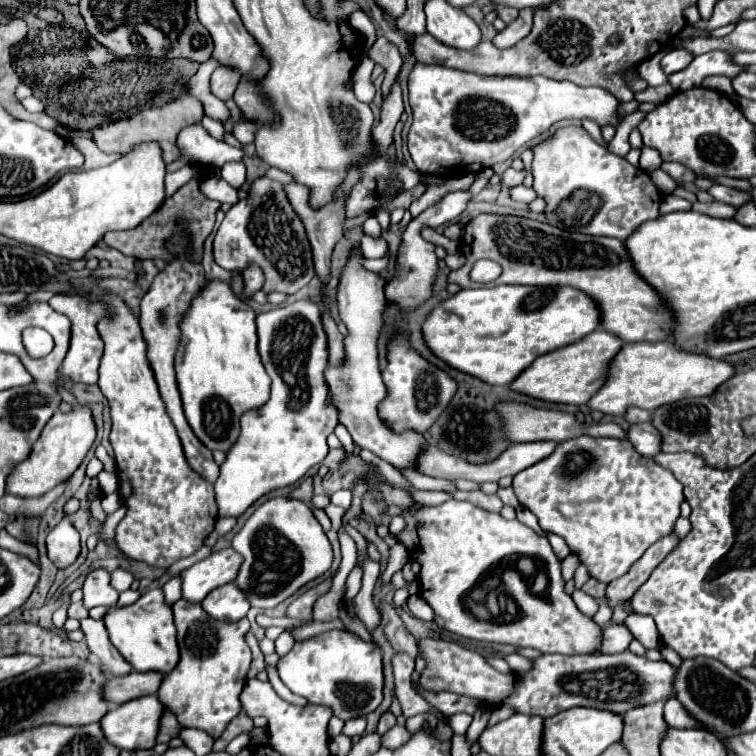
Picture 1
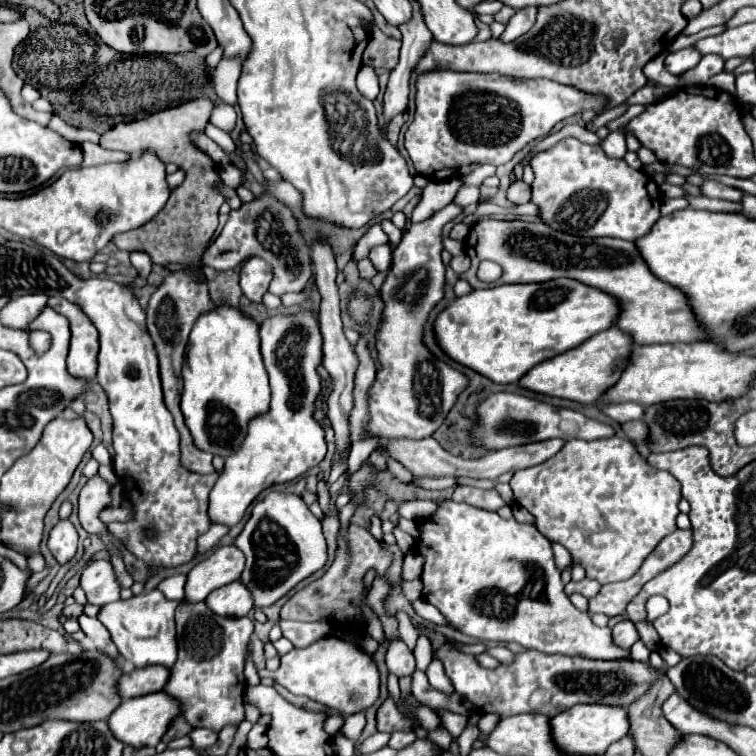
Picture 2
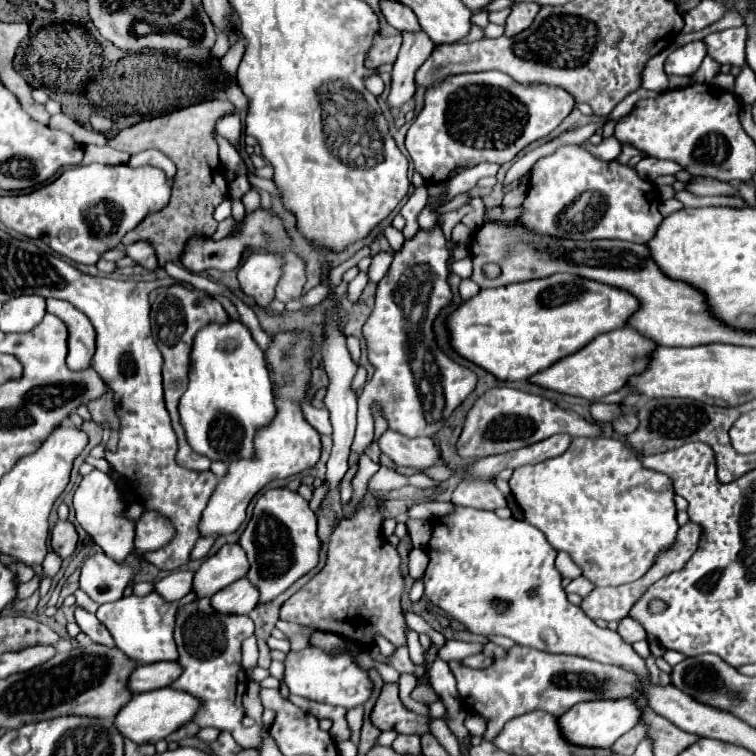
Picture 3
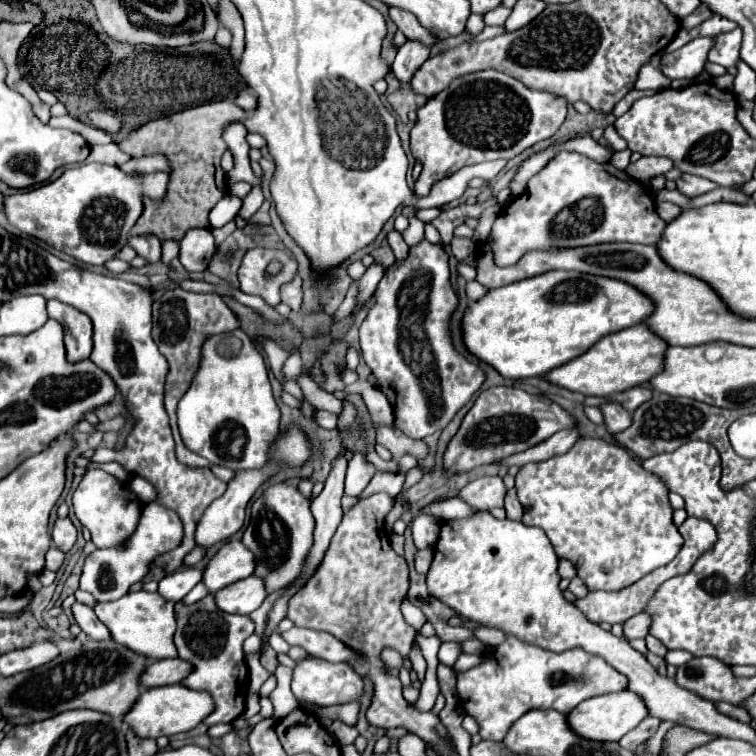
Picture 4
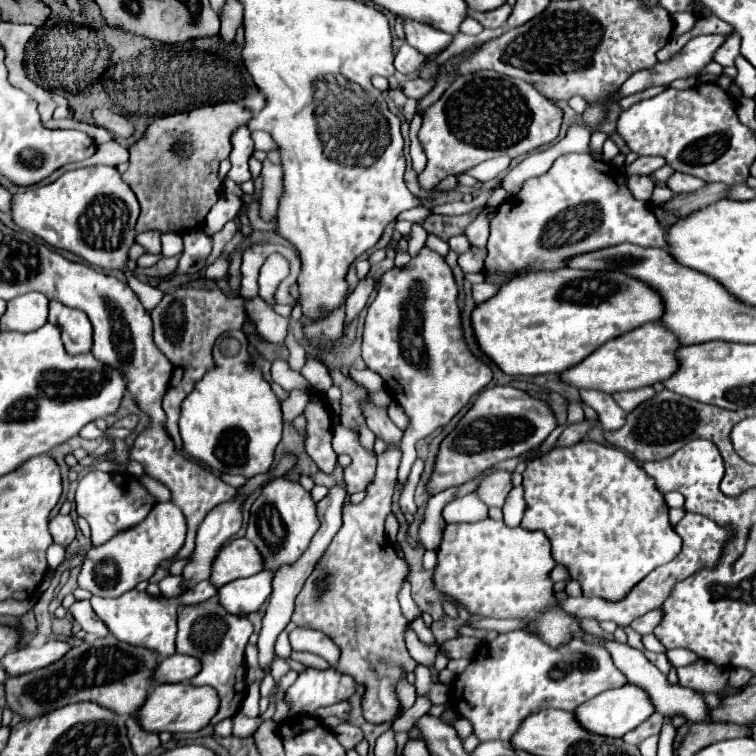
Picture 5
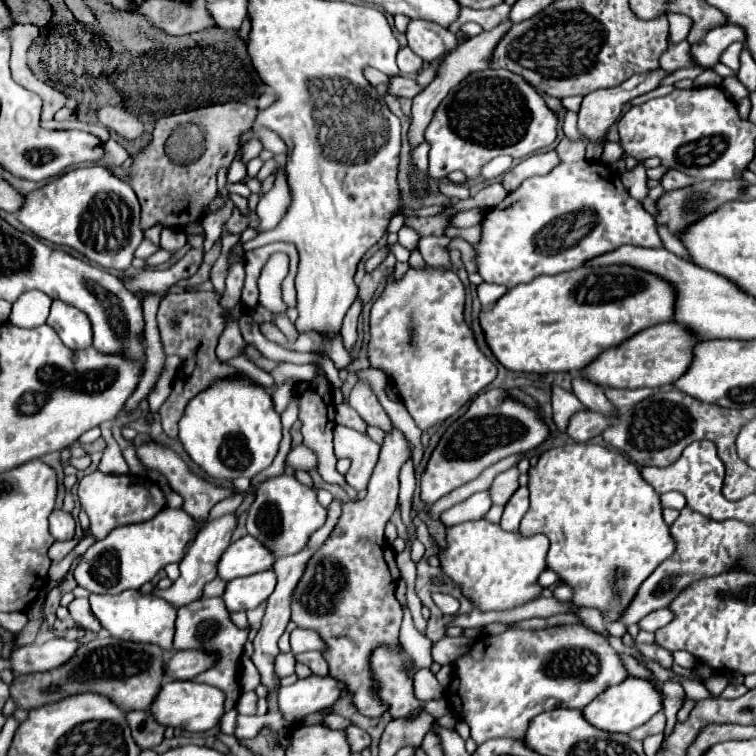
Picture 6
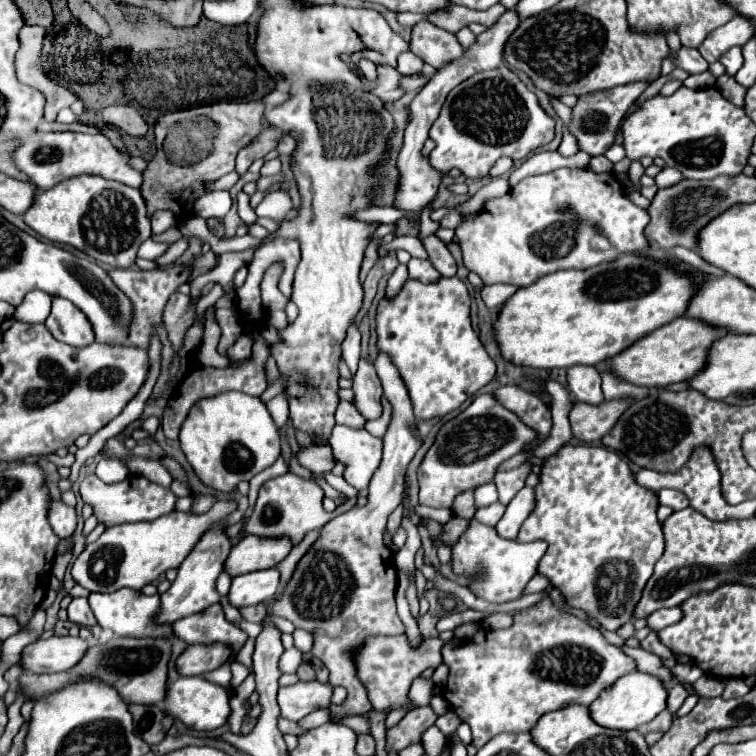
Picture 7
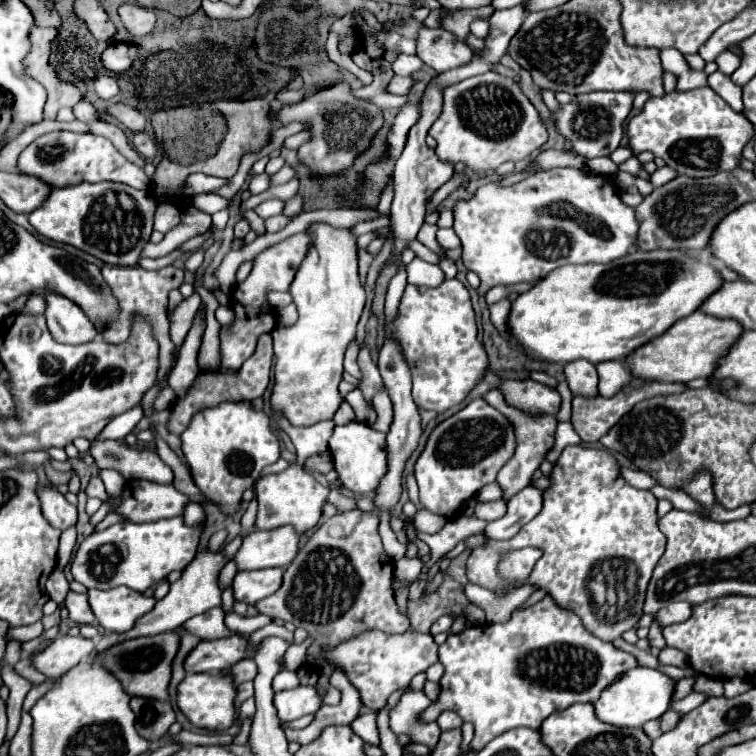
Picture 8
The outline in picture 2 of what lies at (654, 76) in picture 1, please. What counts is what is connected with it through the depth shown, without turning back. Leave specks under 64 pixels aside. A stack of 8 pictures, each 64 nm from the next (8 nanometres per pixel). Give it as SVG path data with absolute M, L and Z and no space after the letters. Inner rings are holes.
M665 50L656 58L652 58L646 66L644 66L644 76L648 78L648 82L654 82L658 86L668 86L672 90L678 88L678 76L672 76L670 72L666 72L664 68L664 60L669 51Z

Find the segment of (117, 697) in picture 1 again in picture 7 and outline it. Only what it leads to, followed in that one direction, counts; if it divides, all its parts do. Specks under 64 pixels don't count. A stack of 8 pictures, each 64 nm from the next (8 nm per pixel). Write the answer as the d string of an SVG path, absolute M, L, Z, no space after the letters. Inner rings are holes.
M210 644L210 646L188 646L176 658L176 672L180 676L202 676L204 672L216 670L222 666L230 654L224 644Z

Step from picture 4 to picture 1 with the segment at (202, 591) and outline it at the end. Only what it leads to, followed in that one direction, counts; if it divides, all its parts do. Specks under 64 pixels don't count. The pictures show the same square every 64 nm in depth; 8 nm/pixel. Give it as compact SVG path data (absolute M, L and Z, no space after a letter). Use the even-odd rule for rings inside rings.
M148 590L134 604L124 608L116 606L104 616L104 624L108 628L110 642L132 664L136 672L160 672L166 676L180 662L172 608L164 602L162 590Z

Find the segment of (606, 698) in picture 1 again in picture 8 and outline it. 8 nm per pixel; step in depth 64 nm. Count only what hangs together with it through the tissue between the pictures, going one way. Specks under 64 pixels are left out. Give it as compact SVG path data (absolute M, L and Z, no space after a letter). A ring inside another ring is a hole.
M544 596L540 602L524 610L514 610L506 624L484 624L482 628L472 626L458 636L450 634L440 646L438 656L444 664L440 696L418 718L420 722L434 722L444 710L456 712L464 722L474 724L474 740L470 746L476 752L510 728L536 730L554 710L564 710L576 702L596 702L608 684L638 666L638 660L632 654L614 648L598 636L592 636L572 610L560 608L554 600L550 600L550 596Z

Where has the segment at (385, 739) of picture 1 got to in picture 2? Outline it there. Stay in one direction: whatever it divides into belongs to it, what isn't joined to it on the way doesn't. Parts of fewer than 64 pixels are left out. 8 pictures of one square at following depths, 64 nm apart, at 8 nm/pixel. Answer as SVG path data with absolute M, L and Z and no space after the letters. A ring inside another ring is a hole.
M392 732L388 746L390 748L404 748L404 746L412 744L412 740L416 740L414 732Z

